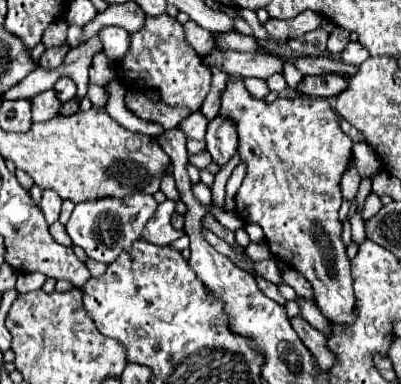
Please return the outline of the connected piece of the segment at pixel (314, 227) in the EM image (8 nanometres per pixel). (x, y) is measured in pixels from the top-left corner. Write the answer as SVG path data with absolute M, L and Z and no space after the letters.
M230 78L224 86L224 90L220 92L220 116L228 116L234 124L236 124L236 130L238 130L238 154L240 154L240 162L246 164L246 176L244 176L244 182L236 194L236 214L246 222L246 224L258 224L262 226L264 230L264 238L266 238L266 244L270 248L270 252L274 254L276 260L284 262L288 268L294 268L296 272L300 272L314 288L314 300L316 304L320 306L322 314L328 318L328 320L346 320L346 316L350 316L350 312L354 312L354 292L352 292L352 276L350 276L350 260L346 256L346 248L340 240L340 234L342 234L342 226L340 226L340 220L338 220L338 210L342 206L342 194L340 194L340 182L342 182L342 176L348 168L348 162L352 160L352 138L346 136L342 130L340 130L340 124L338 124L338 116L336 112L332 110L330 102L324 100L324 98L312 98L312 96L300 96L300 98L276 98L274 102L264 102L264 100L258 100L254 98L246 86L244 86L244 80L242 78Z

